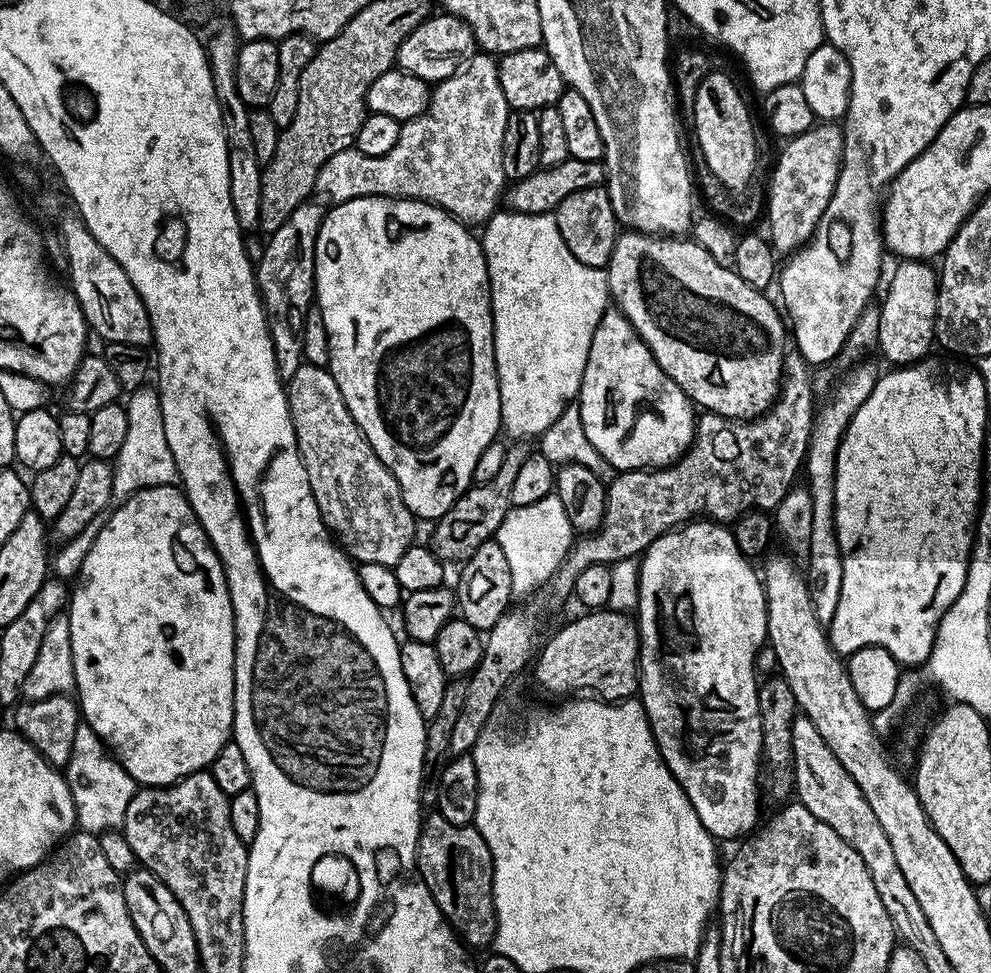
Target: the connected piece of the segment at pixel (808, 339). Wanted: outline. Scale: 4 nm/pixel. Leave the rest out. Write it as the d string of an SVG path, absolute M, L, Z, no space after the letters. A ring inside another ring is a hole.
M856 156L852 160L842 160L840 173L836 179L836 189L816 227L816 233L807 244L797 248L787 257L788 265L781 267L778 274L778 288L782 296L783 309L788 317L794 344L809 365L824 364L841 355L848 332L855 326L860 314L871 303L872 295L880 284L880 267L886 257L886 245L882 235L882 201L886 189L904 168L903 161L890 158L868 160Z

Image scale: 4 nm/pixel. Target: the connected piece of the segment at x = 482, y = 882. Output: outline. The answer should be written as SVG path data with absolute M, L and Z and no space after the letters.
M438 811L420 821L416 868L438 910L469 949L484 948L496 939L496 907L492 901L492 855L486 838L472 824L454 826Z

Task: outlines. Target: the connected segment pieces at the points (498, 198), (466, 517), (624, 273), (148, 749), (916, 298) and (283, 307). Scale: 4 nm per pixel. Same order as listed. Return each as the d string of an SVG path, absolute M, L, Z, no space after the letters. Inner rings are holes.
M473 54L450 78L439 81L431 89L428 108L418 118L403 121L400 137L394 142L394 150L386 150L381 156L362 154L354 146L338 150L318 170L317 197L333 205L350 202L363 196L387 196L405 200L424 200L448 212L465 226L483 226L501 207L506 192L506 177L502 170L502 138L506 134L509 107L506 94L498 82L500 69L497 57L492 54Z
M512 442L506 447L506 458L502 462L502 467L490 482L485 484L473 483L472 488L468 488L460 497L455 497L454 502L449 503L446 514L435 521L432 532L430 547L441 560L451 562L463 562L482 546L482 542L493 539L496 531L502 526L502 522L508 516L512 503L510 502L510 490L518 475L518 469L526 463L526 458L534 455L534 448L528 442Z
M631 230L621 231L617 235L616 245L606 271L608 273L608 291L615 307L619 308L626 319L636 327L636 333L646 342L646 346L654 354L658 366L662 366L664 373L687 394L697 409L713 412L719 416L728 416L731 420L754 420L757 416L763 416L776 403L776 397L780 395L780 385L784 379L784 357L786 355L784 343L787 340L789 343L790 336L786 331L785 321L780 321L781 309L779 307L776 309L764 297L767 295L761 289L742 282L742 278L733 269L718 266L718 262L714 262L714 258L710 258L710 254L706 254L706 250L702 250L702 246L698 246L691 238L650 236L647 232Z
M163 484L134 492L119 506L113 507L110 515L101 523L98 538L94 546L90 546L75 584L70 592L66 615L70 622L70 650L74 654L76 679L74 696L79 703L83 723L91 726L94 734L98 734L98 738L108 751L124 767L126 774L130 774L130 778L134 778L137 785L145 789L162 788L165 784L176 783L183 776L205 771L214 762L218 750L222 750L222 746L229 743L232 736L236 689L234 682L236 627L224 568L220 565L220 559L212 548L212 543L208 541L204 527L198 522L188 497L176 484Z
M901 259L892 285L879 305L881 321L878 322L878 351L889 360L889 365L916 364L925 359L934 348L936 338L936 298L938 295L938 272L931 263L922 260Z
M312 203L300 204L298 210L294 210L294 214L290 214L290 218L286 218L286 222L282 222L282 226L278 226L278 230L270 233L267 237L268 245L265 246L264 253L261 254L260 260L258 256L254 264L256 284L260 288L260 299L264 301L264 310L268 314L268 329L274 342L280 379L285 382L290 378L294 378L298 366L305 363L300 332L297 325L296 328L292 325L292 304L301 304L301 309L307 310L313 307L316 294L316 243L318 242L318 230L324 221L326 208L323 203L320 203L321 205Z

